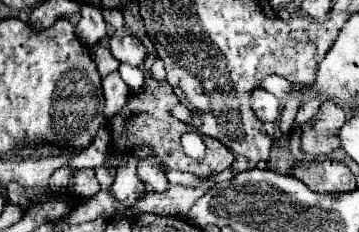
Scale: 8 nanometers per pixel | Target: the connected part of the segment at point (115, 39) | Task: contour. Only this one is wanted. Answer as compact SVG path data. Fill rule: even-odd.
M117 31L111 37L109 49L115 59L119 59L121 63L129 63L131 67L143 67L147 59L147 51L143 49L143 43L125 31Z

